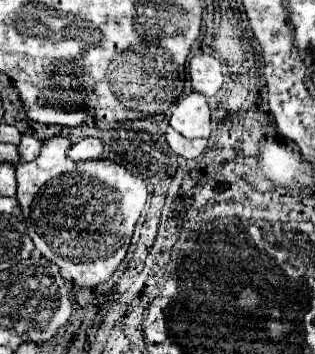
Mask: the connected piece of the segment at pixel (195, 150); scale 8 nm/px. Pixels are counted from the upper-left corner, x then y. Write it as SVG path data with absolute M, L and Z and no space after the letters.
M171 127L167 129L165 137L167 137L167 143L171 145L171 149L173 149L177 155L187 157L187 159L193 159L193 157L201 155L201 153L205 151L205 147L207 147L207 141L205 141L205 139L187 139L187 137L183 137L181 133L177 133L177 131L171 129Z

